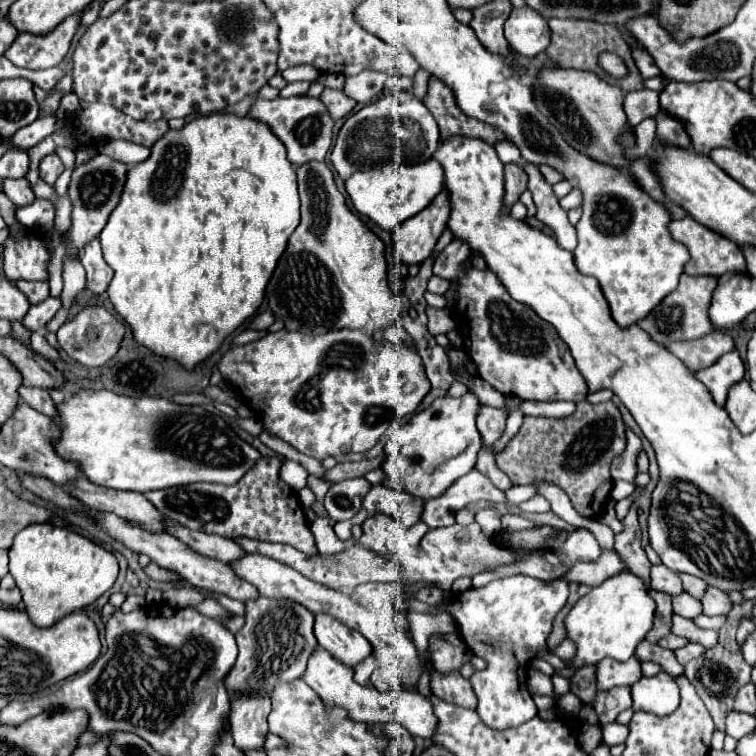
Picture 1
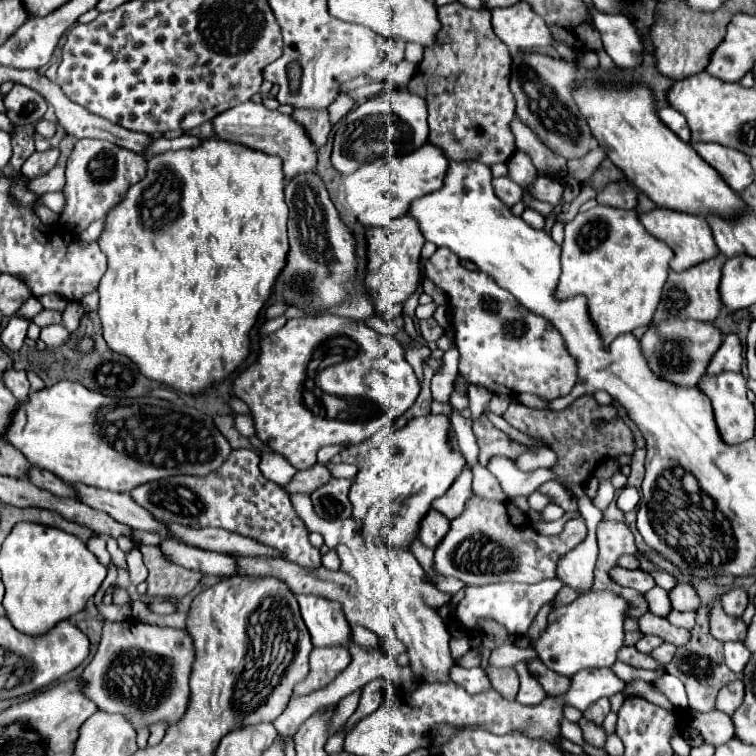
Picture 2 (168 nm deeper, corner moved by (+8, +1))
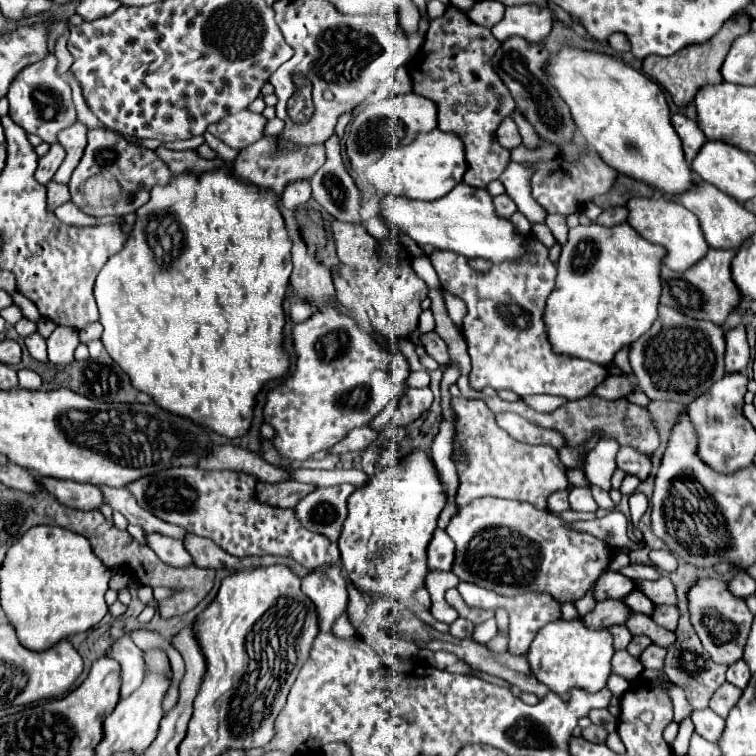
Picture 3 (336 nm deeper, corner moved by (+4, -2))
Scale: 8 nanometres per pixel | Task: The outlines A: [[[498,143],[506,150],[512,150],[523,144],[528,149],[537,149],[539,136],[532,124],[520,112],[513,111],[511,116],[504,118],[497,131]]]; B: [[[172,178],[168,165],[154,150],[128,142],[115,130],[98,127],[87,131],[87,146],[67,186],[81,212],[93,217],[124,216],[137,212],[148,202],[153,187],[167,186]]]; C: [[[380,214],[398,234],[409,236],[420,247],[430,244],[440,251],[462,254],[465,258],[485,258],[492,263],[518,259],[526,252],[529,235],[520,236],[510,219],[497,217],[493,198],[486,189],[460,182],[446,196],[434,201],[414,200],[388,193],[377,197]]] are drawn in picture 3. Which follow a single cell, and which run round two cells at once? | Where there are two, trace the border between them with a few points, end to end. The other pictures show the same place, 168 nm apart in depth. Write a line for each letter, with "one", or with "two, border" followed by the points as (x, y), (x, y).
A: two, border (511, 116), (517, 127), (521, 143)
B: one
C: one

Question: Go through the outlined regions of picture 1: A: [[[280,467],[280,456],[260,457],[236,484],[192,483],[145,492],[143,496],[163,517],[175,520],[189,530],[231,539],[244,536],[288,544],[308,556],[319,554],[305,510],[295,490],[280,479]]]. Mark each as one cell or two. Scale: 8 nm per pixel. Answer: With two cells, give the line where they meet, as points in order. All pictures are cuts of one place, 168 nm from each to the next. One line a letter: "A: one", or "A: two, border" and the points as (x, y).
A: one

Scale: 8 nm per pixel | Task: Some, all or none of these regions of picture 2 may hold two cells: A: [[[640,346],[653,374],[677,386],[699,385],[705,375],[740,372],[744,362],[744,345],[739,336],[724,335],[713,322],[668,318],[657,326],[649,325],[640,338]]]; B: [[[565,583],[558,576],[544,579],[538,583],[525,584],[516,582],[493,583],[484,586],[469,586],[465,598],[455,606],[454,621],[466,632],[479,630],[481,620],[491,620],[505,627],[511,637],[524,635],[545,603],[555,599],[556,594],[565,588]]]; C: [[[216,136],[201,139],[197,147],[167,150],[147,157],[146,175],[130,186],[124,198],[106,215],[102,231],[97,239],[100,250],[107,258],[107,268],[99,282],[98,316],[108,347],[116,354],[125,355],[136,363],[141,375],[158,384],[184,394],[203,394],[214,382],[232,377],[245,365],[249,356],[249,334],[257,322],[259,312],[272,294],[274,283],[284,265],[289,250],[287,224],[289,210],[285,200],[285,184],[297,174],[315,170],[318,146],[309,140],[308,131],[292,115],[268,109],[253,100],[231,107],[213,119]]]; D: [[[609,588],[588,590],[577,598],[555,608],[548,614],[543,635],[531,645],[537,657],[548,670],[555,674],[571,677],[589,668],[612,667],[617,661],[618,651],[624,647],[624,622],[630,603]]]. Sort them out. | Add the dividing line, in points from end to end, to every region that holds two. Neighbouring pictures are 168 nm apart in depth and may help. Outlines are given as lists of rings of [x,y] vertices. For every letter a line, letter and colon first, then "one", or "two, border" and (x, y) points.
A: two, border (724, 335), (707, 364), (705, 374)
B: one
C: two, border (216, 136), (270, 154), (276, 154), (281, 159), (282, 170), (287, 179)
D: one

